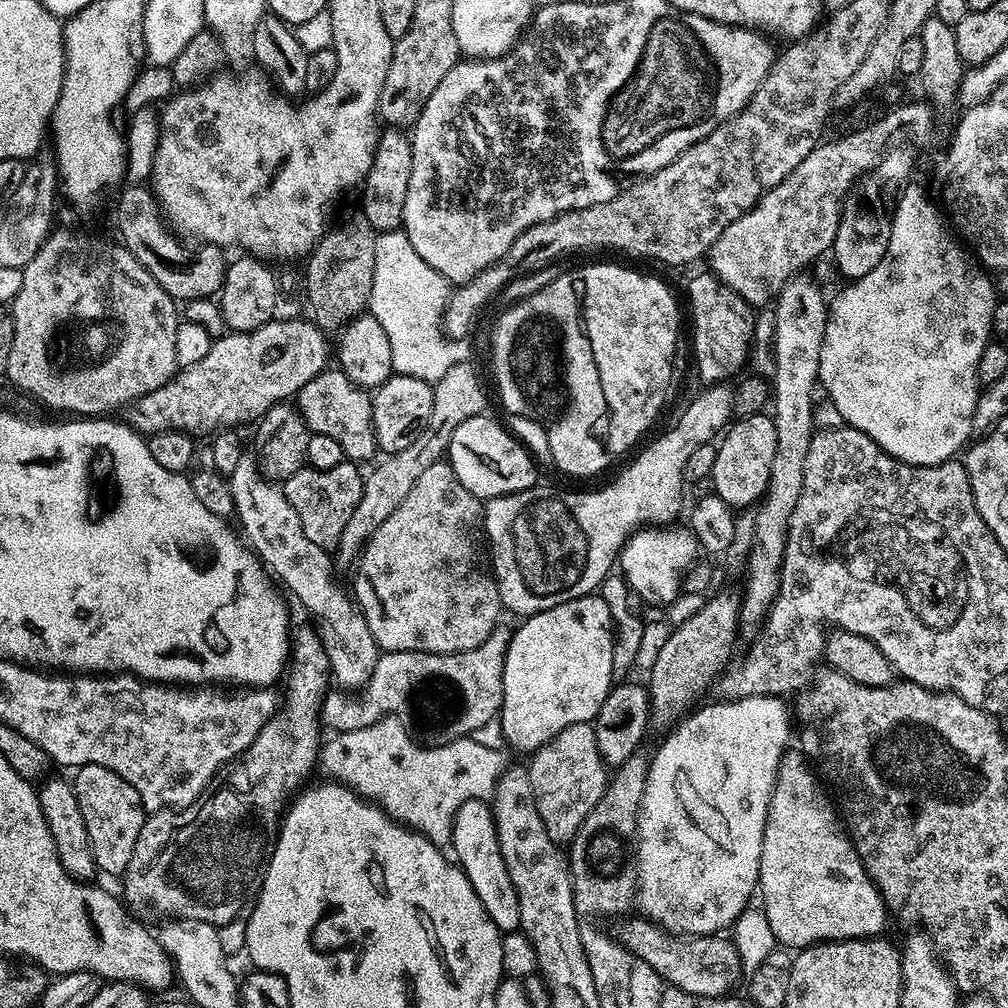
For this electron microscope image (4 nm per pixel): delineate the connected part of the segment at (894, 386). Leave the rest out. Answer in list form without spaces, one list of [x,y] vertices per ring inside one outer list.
[[[915,182],[909,183],[899,193],[892,208],[890,242],[886,246],[886,254],[882,254],[882,262],[878,262],[878,266],[874,266],[874,270],[870,270],[865,277],[849,283],[846,286],[849,288],[842,289],[833,300],[831,297],[826,334],[822,338],[822,354],[820,355],[819,383],[823,391],[824,388],[828,391],[825,392],[827,399],[836,401],[838,414],[842,414],[845,425],[865,432],[870,439],[878,442],[878,446],[882,446],[882,450],[886,450],[894,458],[918,466],[934,466],[941,464],[943,460],[953,459],[969,443],[968,436],[973,435],[974,406],[982,391],[982,385],[978,375],[980,352],[972,345],[972,312],[988,314],[994,307],[991,280],[993,277],[973,259],[969,249],[957,239],[953,229],[946,223],[941,209],[935,203],[933,204],[928,201],[927,194]]]

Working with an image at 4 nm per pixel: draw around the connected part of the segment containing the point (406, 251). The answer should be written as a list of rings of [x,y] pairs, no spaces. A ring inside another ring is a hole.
[[[403,230],[377,235],[373,292],[367,307],[371,316],[382,322],[382,330],[386,330],[390,338],[395,375],[435,382],[454,365],[469,359],[464,340],[454,340],[442,334],[444,307],[448,305],[449,295],[450,281],[421,258]]]

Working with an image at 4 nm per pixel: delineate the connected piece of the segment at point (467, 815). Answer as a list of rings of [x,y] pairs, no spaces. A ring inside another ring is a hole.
[[[467,806],[460,808],[453,820],[450,848],[456,851],[457,857],[455,856],[455,859],[458,861],[460,869],[466,874],[470,886],[474,886],[474,894],[478,894],[478,902],[482,902],[486,914],[490,914],[490,922],[494,922],[494,926],[501,934],[519,932],[522,910],[518,910],[518,894],[514,890],[514,882],[510,880],[510,874],[500,853],[500,846],[496,837],[496,822],[492,819],[491,807]]]

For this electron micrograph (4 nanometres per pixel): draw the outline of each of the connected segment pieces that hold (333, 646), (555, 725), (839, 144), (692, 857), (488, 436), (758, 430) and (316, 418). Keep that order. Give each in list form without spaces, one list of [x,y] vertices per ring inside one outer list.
[[[246,454],[238,460],[228,481],[236,506],[235,515],[240,520],[239,527],[245,541],[271,575],[317,618],[320,640],[327,652],[333,681],[337,681],[337,685],[348,692],[363,689],[376,668],[380,649],[370,632],[364,612],[336,582],[331,555],[327,549],[315,545],[307,538],[302,530],[302,522],[283,489],[264,476],[253,455]]]
[[[599,594],[579,596],[536,612],[511,633],[505,654],[504,701],[498,713],[504,743],[526,754],[536,753],[563,728],[595,721],[614,683],[610,606]]]
[[[927,102],[920,104],[904,104],[901,108],[896,108],[893,112],[885,114],[881,120],[876,120],[873,124],[868,124],[865,128],[860,128],[857,132],[852,132],[849,136],[840,136],[837,140],[832,140],[829,144],[825,142],[817,143],[815,150],[806,154],[794,170],[778,186],[774,186],[769,192],[765,192],[760,197],[759,202],[752,207],[742,218],[730,222],[726,230],[714,242],[714,246],[709,249],[706,263],[713,276],[734,294],[738,294],[747,304],[759,306],[759,304],[771,305],[775,301],[777,294],[790,282],[792,277],[803,273],[807,264],[812,264],[820,255],[827,253],[832,247],[834,238],[838,234],[838,222],[840,221],[840,211],[844,209],[844,199],[853,191],[854,185],[861,178],[868,175],[876,164],[884,159],[885,152],[893,147],[899,136],[909,136],[912,140],[928,140],[932,136],[932,115],[934,109]]]
[[[744,696],[741,700],[721,699],[719,703],[697,707],[665,735],[669,736],[648,765],[640,803],[640,825],[636,831],[638,908],[665,932],[681,936],[723,933],[749,907],[748,899],[754,896],[760,882],[762,834],[766,830],[770,798],[780,763],[790,748],[788,735],[794,732],[789,705],[787,708],[779,696]]]
[[[488,414],[466,418],[448,443],[447,463],[452,465],[454,474],[470,494],[481,498],[505,496],[533,487],[536,480],[536,464],[528,457],[528,452]]]
[[[768,414],[739,418],[723,433],[716,449],[710,484],[713,484],[711,487],[716,495],[733,510],[755,505],[767,491],[770,482],[770,462],[774,462],[775,445],[774,422]]]
[[[325,370],[318,373],[296,393],[294,403],[300,417],[306,422],[309,433],[326,434],[326,438],[334,438],[334,442],[342,446],[349,461],[361,462],[360,460],[368,460],[372,455],[377,455],[371,395],[365,389],[354,386],[354,382],[350,382],[344,372]]]

